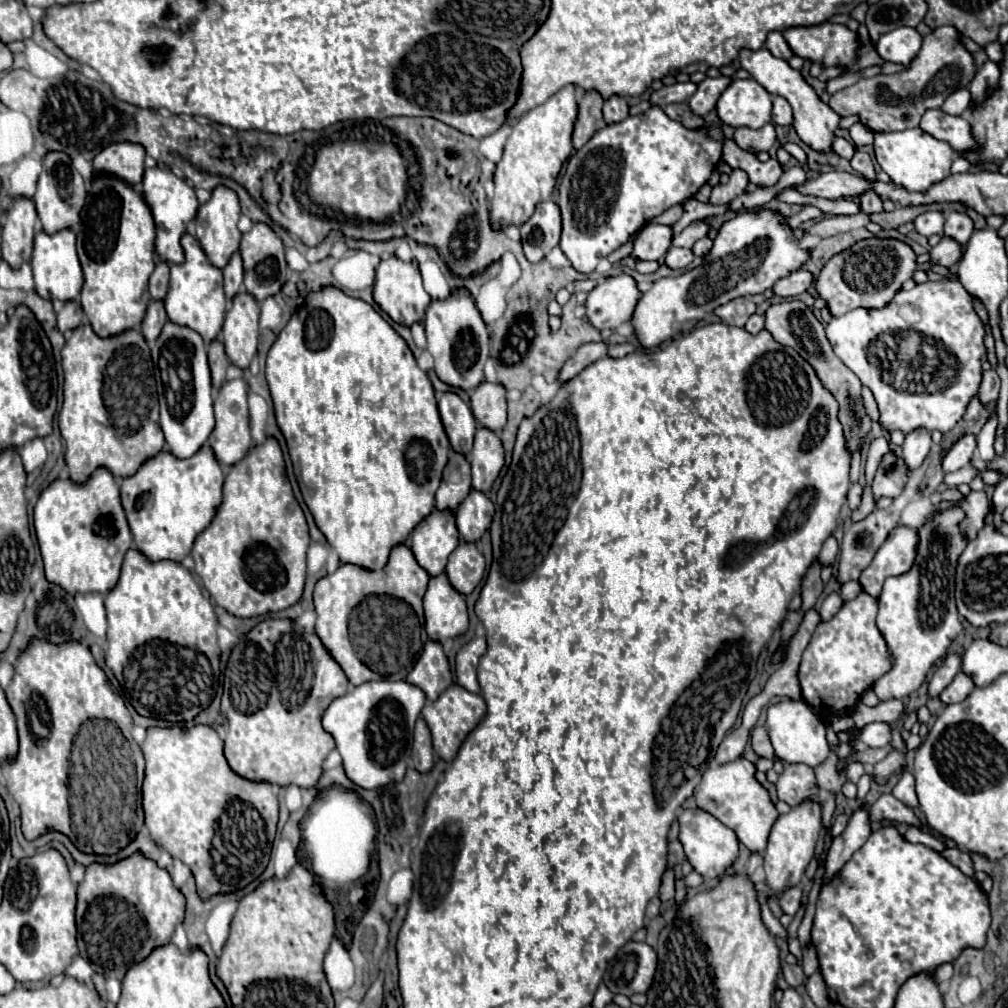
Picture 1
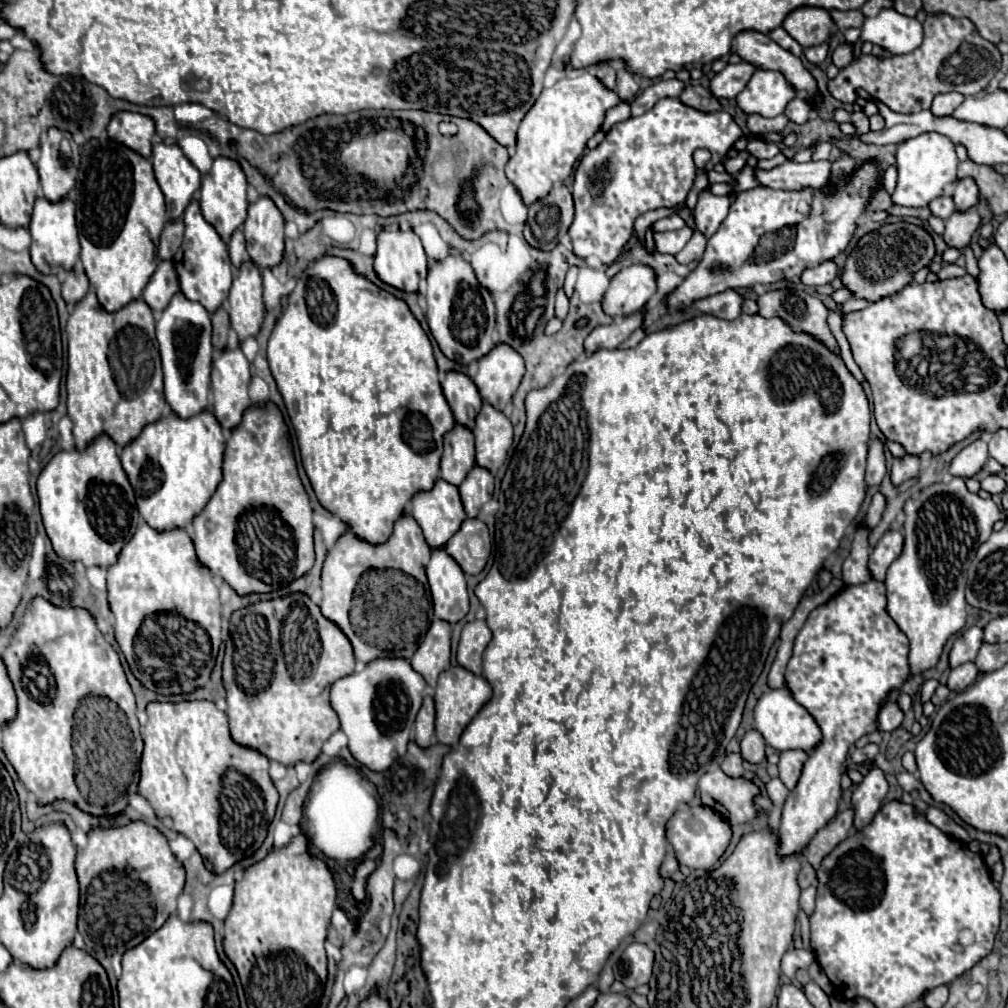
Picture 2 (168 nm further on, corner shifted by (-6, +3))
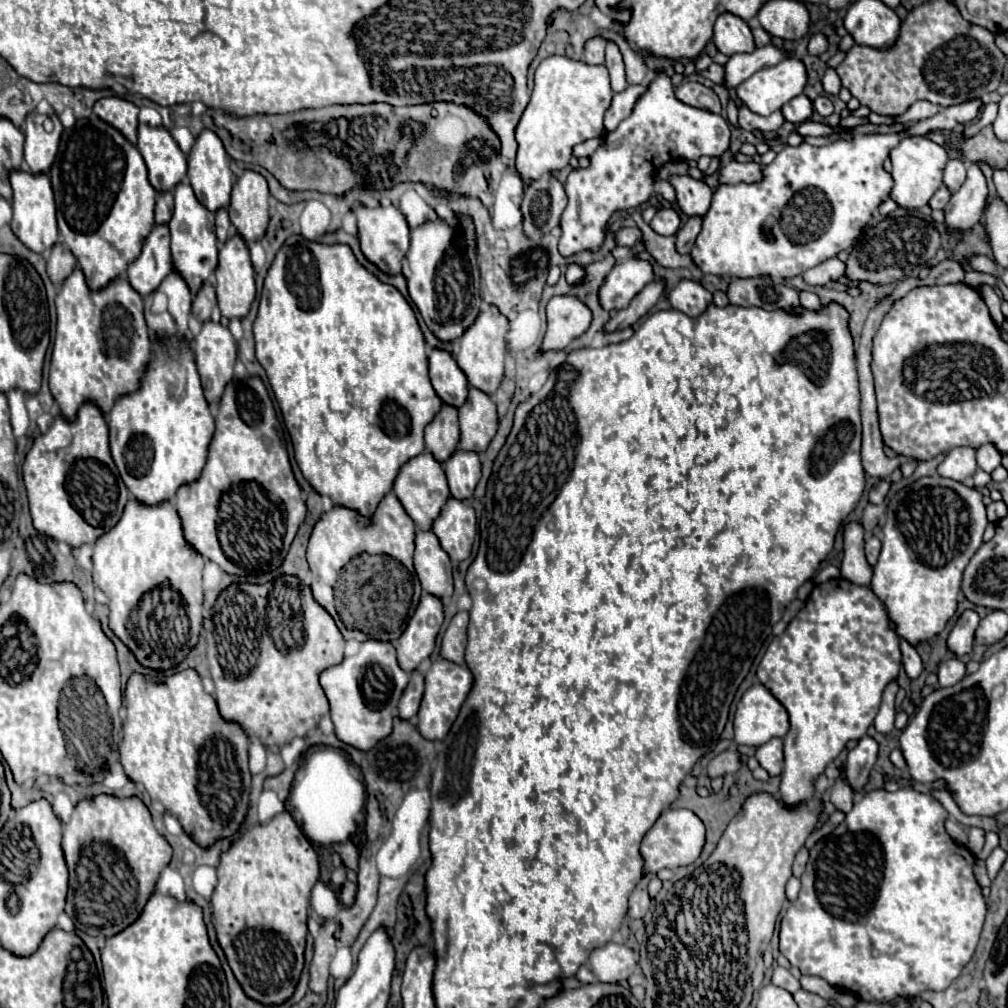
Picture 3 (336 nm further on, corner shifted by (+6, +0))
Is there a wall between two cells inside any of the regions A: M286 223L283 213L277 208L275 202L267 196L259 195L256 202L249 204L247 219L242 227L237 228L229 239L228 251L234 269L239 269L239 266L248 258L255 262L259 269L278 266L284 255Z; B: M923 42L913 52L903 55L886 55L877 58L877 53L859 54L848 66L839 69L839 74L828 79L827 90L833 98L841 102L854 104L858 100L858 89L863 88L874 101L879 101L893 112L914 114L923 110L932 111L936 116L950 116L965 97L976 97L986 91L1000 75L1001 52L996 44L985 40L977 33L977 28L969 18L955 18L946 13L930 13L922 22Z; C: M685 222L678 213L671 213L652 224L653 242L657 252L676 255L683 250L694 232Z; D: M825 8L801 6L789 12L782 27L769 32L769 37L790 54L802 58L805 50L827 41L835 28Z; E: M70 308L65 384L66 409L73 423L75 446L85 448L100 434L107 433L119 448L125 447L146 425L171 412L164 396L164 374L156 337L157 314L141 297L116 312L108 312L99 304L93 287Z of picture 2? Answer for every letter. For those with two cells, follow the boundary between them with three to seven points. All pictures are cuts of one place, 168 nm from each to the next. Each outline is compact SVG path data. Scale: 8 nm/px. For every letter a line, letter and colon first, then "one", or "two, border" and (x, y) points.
A: two, border (242, 227), (245, 249), (249, 257)
B: two, border (964, 97), (957, 91), (940, 92), (931, 100), (928, 108)
C: two, border (685, 226), (666, 231), (652, 231)
D: two, border (781, 27), (793, 38), (804, 50)
E: one

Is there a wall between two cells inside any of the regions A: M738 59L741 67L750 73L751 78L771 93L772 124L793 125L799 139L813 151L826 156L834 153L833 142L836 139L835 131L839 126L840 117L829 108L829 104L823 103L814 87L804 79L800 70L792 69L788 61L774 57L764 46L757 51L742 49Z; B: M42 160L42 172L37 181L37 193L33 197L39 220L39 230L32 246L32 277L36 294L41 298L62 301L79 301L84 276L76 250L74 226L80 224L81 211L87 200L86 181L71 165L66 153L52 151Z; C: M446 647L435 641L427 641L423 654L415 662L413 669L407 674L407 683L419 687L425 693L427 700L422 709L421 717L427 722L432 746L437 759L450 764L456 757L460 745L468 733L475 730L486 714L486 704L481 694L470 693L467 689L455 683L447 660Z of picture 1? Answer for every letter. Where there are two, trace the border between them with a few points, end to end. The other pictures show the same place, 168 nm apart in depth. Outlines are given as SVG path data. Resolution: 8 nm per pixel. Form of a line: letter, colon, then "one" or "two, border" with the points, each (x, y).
A: two, border (772, 96), (778, 94), (790, 105), (793, 124)
B: two, border (39, 228), (47, 233), (53, 233), (67, 227), (72, 229)
C: two, border (455, 683), (451, 684), (435, 700), (427, 700)

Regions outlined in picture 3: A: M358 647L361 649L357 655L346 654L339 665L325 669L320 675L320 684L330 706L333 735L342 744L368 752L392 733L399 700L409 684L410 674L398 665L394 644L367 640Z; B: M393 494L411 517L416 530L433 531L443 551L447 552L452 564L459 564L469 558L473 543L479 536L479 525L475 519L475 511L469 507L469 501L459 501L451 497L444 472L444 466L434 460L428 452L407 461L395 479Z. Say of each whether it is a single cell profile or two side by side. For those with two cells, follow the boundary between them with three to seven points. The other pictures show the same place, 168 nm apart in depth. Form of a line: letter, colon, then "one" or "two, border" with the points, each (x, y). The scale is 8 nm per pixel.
A: one
B: two, border (450, 496), (434, 521), (432, 529)

